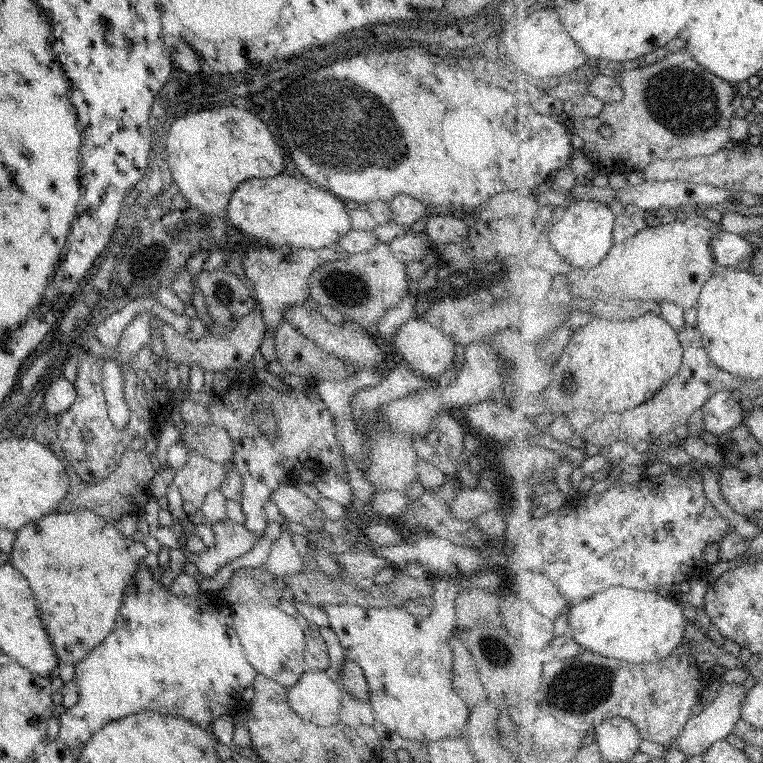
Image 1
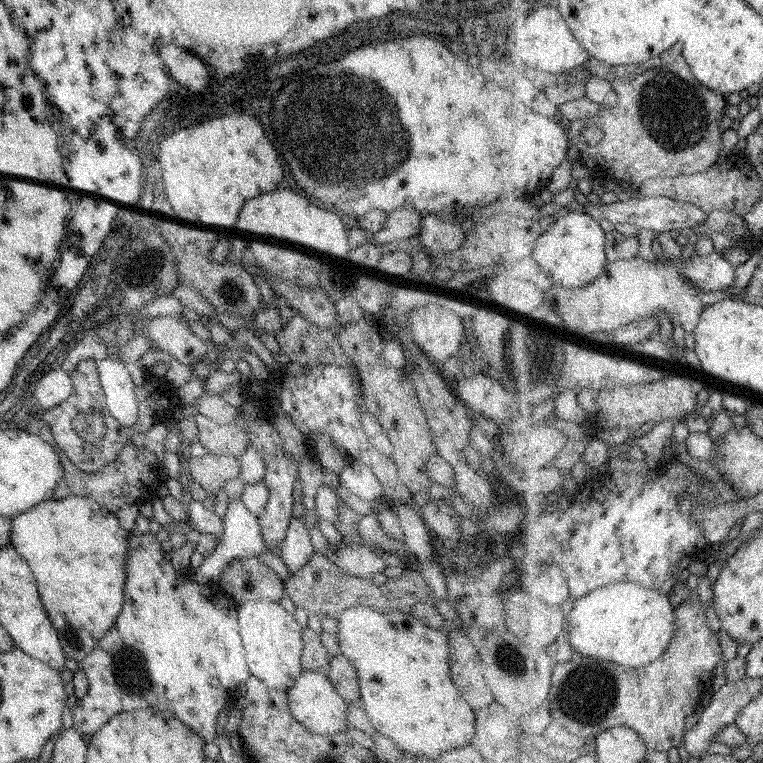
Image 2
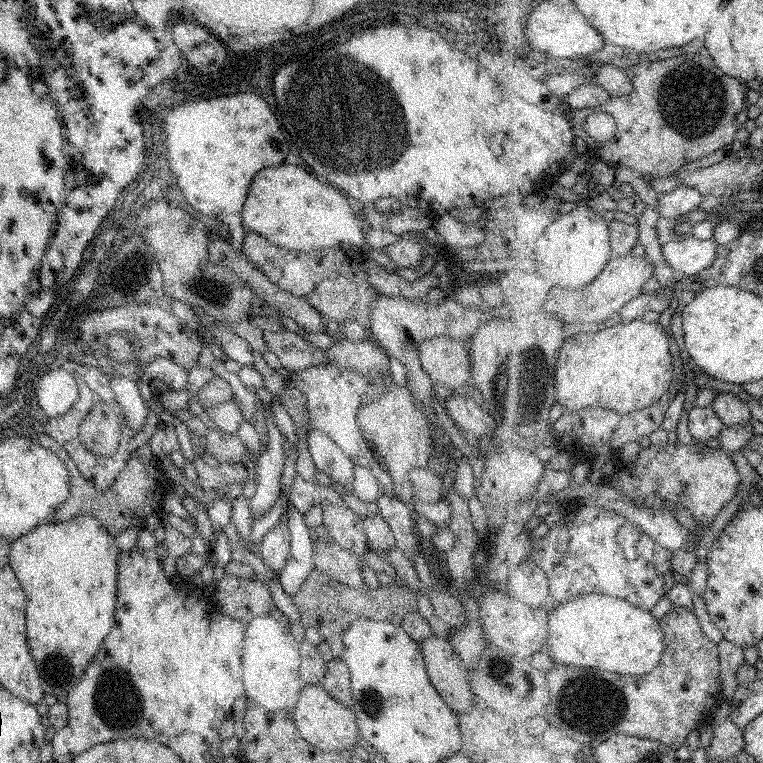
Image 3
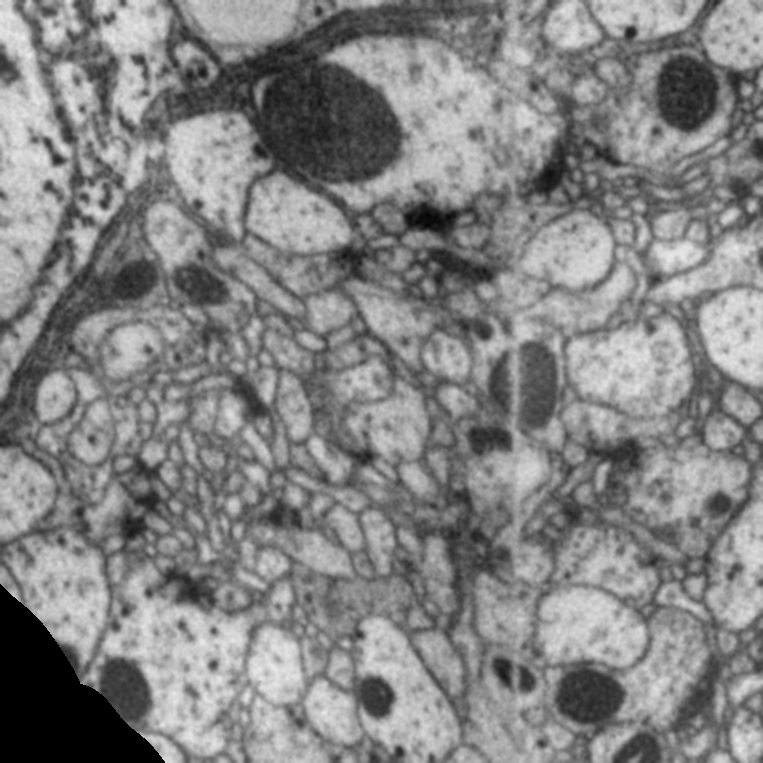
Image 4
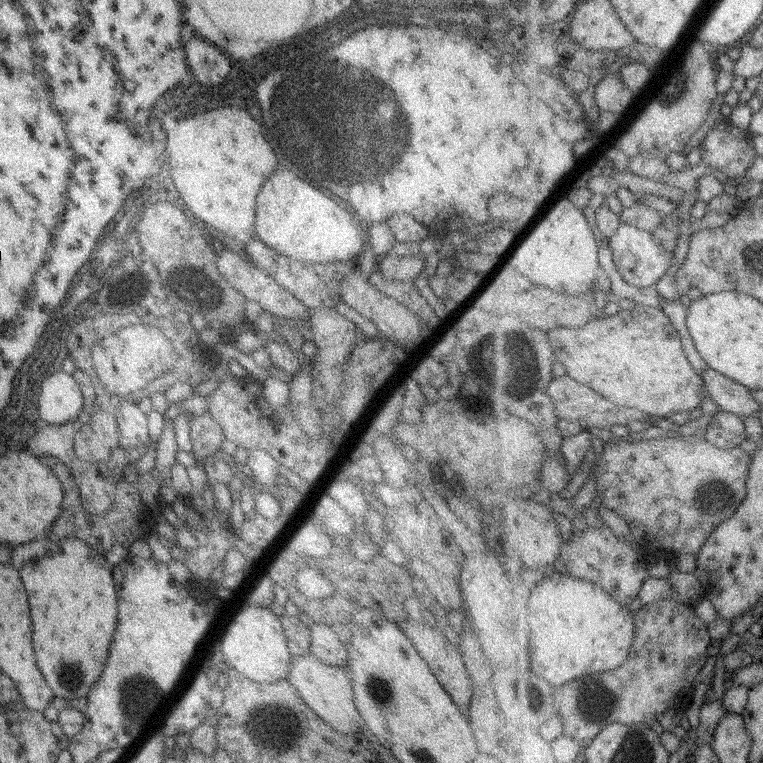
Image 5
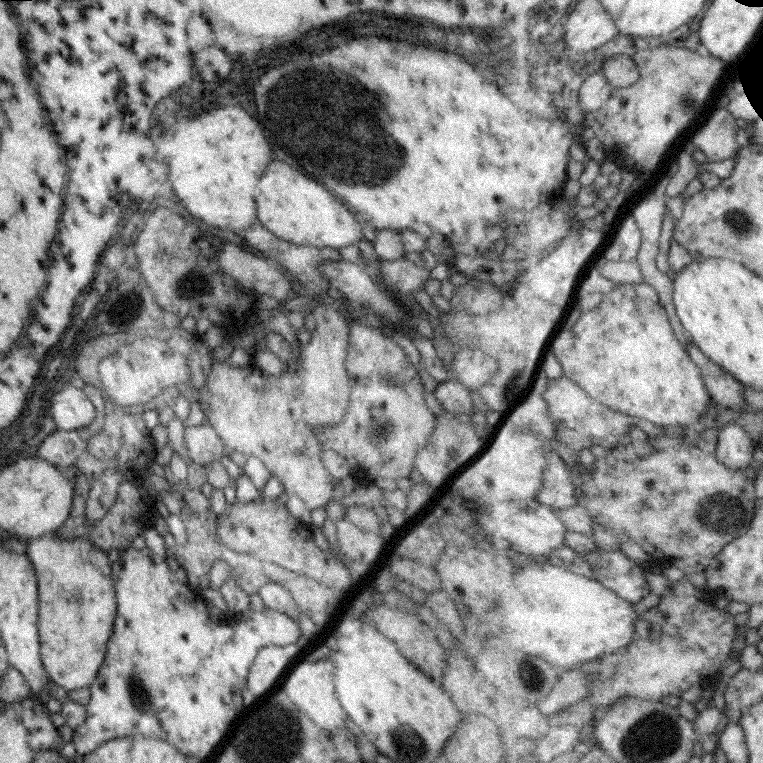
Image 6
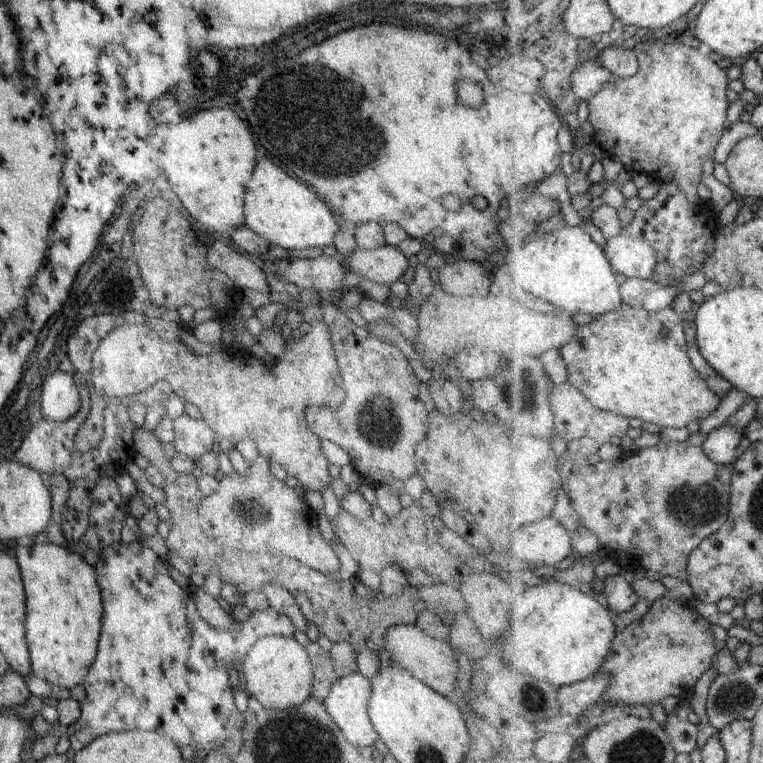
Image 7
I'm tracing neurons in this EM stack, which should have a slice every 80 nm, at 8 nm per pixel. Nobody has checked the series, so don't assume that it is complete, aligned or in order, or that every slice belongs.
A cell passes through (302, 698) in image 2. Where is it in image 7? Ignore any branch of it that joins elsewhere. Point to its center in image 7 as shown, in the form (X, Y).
(347, 704)

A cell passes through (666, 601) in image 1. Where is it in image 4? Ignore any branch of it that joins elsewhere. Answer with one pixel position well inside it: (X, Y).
(575, 626)

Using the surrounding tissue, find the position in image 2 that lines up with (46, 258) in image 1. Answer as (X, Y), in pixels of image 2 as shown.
(44, 264)

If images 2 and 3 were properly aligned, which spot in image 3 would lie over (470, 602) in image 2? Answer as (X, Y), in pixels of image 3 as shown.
(454, 610)

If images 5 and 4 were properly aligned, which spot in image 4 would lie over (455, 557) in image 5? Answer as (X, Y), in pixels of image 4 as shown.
(461, 574)

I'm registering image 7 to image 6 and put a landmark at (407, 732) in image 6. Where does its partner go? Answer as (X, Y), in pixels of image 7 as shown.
(423, 748)

